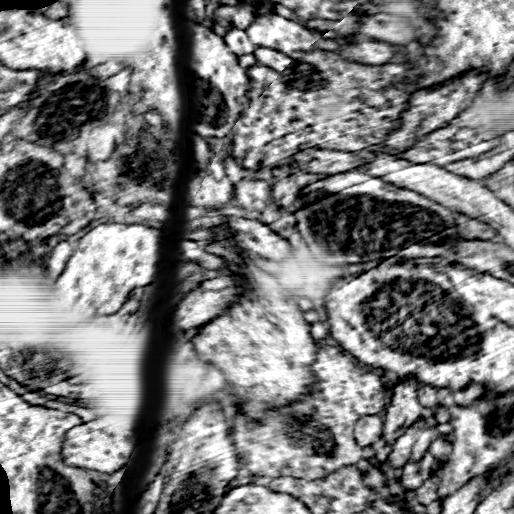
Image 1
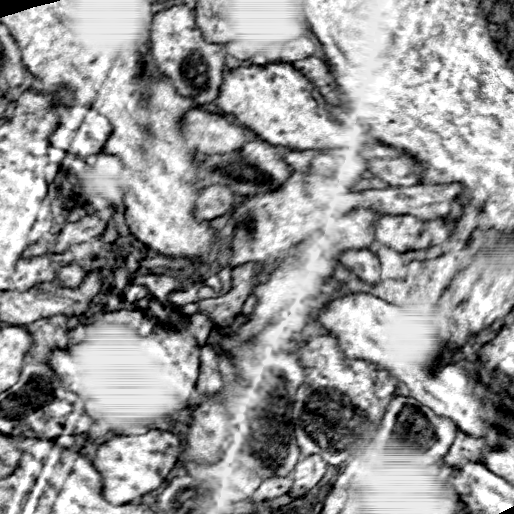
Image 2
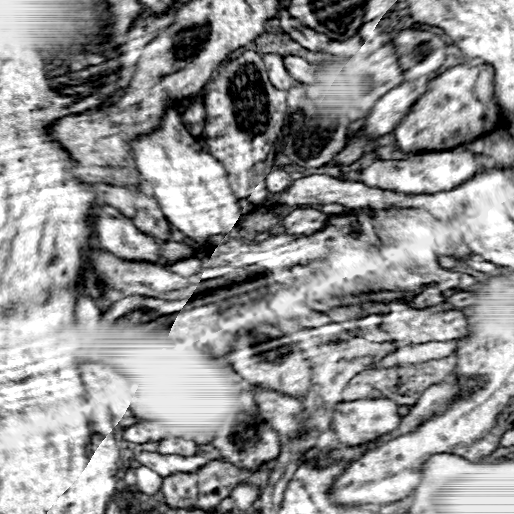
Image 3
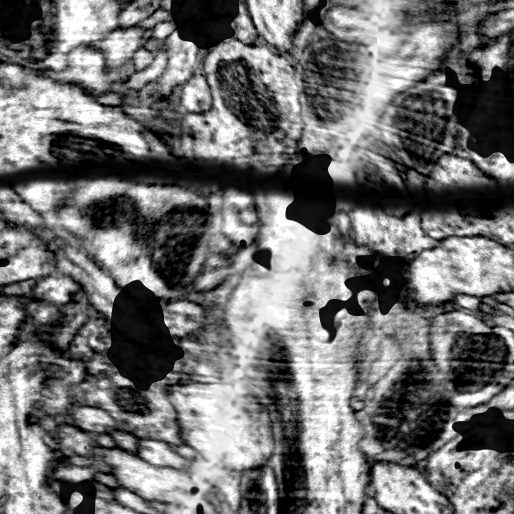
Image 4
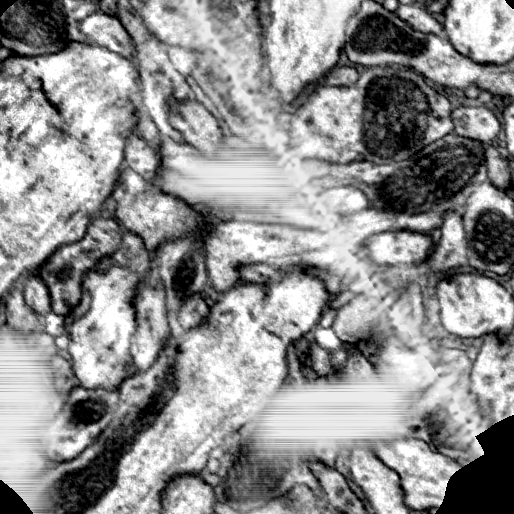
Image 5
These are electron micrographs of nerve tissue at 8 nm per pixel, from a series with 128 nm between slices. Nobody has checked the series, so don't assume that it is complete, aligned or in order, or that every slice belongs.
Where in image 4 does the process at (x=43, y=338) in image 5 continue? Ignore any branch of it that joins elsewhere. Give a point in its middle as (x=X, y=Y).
(x=157, y=453)

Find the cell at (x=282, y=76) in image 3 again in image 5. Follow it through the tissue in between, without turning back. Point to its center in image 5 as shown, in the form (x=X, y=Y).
(x=478, y=124)

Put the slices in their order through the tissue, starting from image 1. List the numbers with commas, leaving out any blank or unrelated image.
1, 4, 5, 2, 3

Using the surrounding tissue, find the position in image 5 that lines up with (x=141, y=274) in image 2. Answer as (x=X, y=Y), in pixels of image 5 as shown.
(x=297, y=374)

